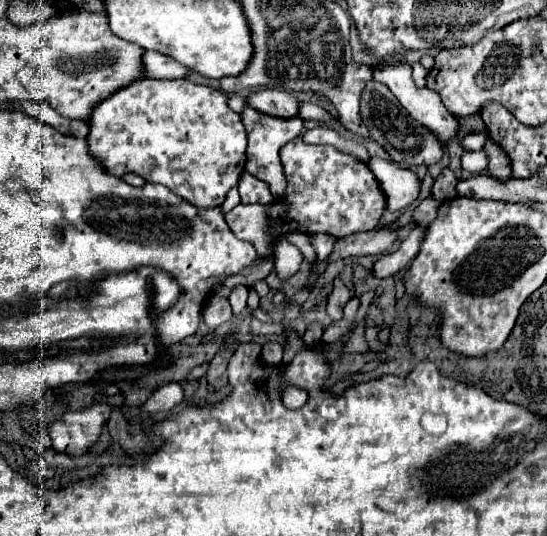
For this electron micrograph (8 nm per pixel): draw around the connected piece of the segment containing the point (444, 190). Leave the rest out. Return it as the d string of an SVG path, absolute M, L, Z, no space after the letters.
M444 168L440 172L440 176L436 178L434 186L432 186L432 196L438 202L444 202L448 198L454 198L456 196L456 184L458 184L458 178L452 174L450 168Z

